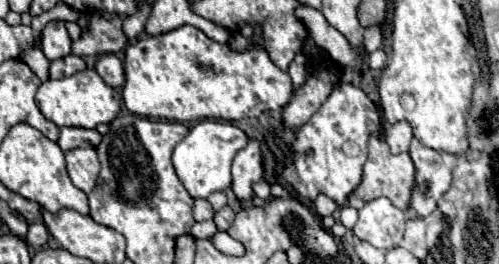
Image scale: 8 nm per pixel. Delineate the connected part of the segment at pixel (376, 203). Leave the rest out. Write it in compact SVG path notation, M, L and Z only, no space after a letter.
M375 198L371 202L367 202L361 210L359 210L359 220L353 228L355 236L373 244L375 248L395 248L401 238L403 238L403 232L405 232L405 212L395 208L387 198Z

